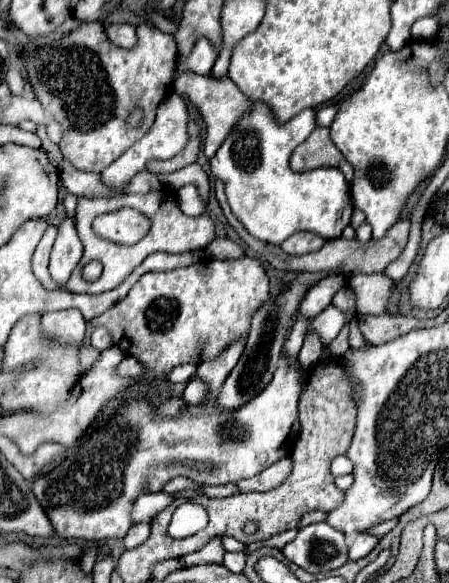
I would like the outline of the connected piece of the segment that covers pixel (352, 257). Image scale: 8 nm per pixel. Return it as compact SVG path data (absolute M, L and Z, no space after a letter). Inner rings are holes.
M216 180L216 198L218 198L218 202L220 202L220 208L222 208L222 212L224 212L226 220L228 220L228 224L238 232L240 240L246 242L254 252L258 252L260 256L264 256L274 268L284 270L284 272L304 272L304 270L306 270L306 272L328 272L328 270L336 270L336 268L342 268L346 276L360 274L360 272L384 272L384 268L388 266L388 262L394 262L394 260L400 256L400 252L404 250L406 242L408 242L410 220L404 218L404 220L396 222L396 224L386 232L386 236L380 238L380 240L370 240L370 242L362 244L362 242L356 240L356 238L354 238L354 240L336 238L336 240L328 240L328 242L322 246L322 250L318 250L318 252L304 254L304 256L290 256L290 254L282 252L280 246L264 244L264 242L252 238L252 236L246 232L246 228L244 228L244 226L238 222L238 218L230 212L230 206L228 206L228 202L226 202L226 196L224 196L224 184L222 184L220 180Z

